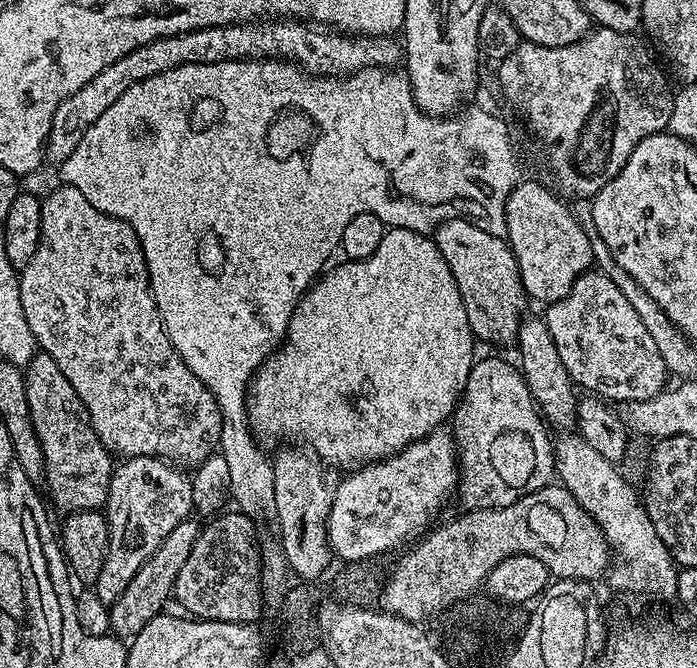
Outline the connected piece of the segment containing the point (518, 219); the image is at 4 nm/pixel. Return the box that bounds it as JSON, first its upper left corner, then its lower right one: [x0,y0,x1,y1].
[506,179,593,306]

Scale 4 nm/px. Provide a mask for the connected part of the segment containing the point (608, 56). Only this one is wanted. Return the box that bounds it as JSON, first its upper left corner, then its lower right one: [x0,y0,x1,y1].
[499,26,674,198]

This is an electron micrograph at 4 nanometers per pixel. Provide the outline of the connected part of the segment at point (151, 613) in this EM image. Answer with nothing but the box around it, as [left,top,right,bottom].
[109,518,201,637]

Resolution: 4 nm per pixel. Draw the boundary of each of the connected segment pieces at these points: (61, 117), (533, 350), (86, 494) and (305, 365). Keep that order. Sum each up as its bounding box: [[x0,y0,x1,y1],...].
[[44,18,402,166],[515,315,577,430],[23,351,114,514],[248,228,474,470]]

